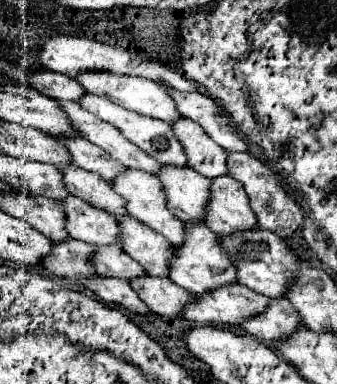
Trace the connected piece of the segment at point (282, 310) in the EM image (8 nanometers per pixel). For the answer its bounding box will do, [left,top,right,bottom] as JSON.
[242,298,302,344]

